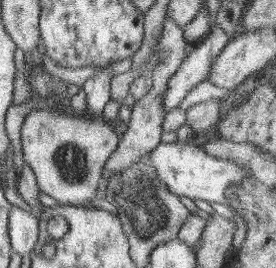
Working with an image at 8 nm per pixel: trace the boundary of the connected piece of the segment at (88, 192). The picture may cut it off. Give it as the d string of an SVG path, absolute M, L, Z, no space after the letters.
M42 106L26 114L21 128L23 158L36 177L39 192L48 194L64 206L94 207L95 199L102 185L104 166L112 153L118 148L118 136L112 129L114 123L100 117L74 116L72 113L53 113Z

